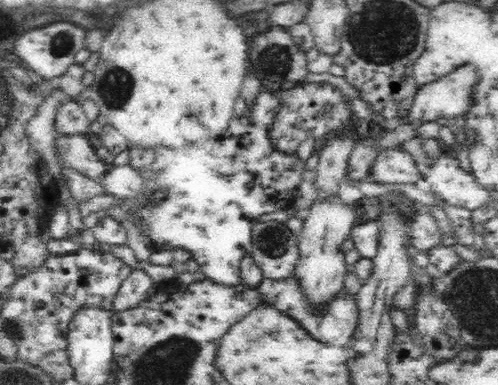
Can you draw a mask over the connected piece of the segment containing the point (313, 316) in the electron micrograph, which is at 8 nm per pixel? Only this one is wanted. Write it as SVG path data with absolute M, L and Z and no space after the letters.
M290 274L280 280L262 279L255 287L261 305L275 308L284 315L294 319L312 338L330 342L330 344L346 346L355 334L359 323L359 305L356 294L348 294L345 287L332 293L327 301L314 301L304 291L300 276Z

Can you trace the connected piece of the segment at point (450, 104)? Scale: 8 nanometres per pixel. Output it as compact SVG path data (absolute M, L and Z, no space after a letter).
M472 65L458 67L443 78L419 87L409 110L412 126L424 121L437 120L438 116L450 118L464 114L468 109L468 96L476 84L476 73Z

